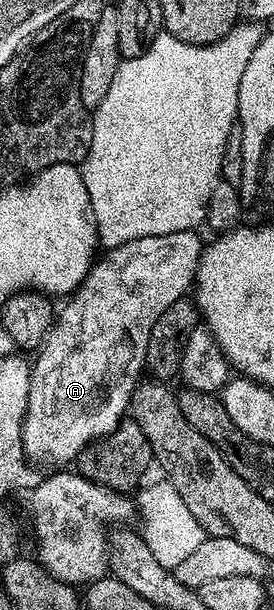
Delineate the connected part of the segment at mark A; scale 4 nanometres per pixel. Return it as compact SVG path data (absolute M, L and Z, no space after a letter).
M181 231L180 233L168 233L160 237L140 237L136 241L128 241L119 247L111 247L105 252L106 259L99 258L91 266L86 279L78 286L77 291L73 292L65 300L66 308L59 310L56 315L56 322L46 334L45 340L37 352L38 360L33 360L30 369L30 392L26 402L26 416L22 422L22 449L25 458L31 464L43 465L42 463L62 463L58 465L70 465L77 460L78 455L89 443L95 439L102 439L105 435L111 435L118 424L122 422L130 406L130 398L134 388L140 382L140 376L143 374L146 365L146 350L148 349L148 333L152 333L152 325L156 325L156 317L168 309L176 300L183 298L191 290L194 277L198 274L198 262L204 250L203 240L197 239L194 231Z

